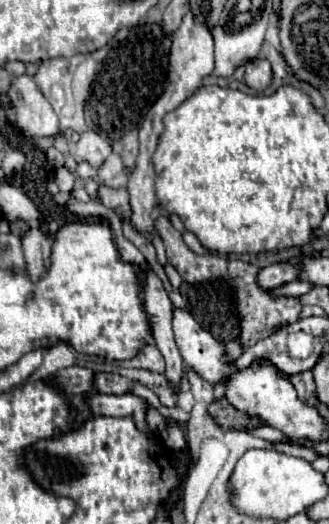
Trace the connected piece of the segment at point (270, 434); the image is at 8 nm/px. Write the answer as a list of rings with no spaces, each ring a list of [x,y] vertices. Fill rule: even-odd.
[[[256,426],[256,428],[250,428],[248,432],[254,434],[254,436],[260,436],[260,438],[266,438],[266,440],[284,440],[284,442],[288,442],[288,440],[284,438],[284,434],[280,434],[280,432],[274,430],[274,428],[268,428],[268,426]]]

